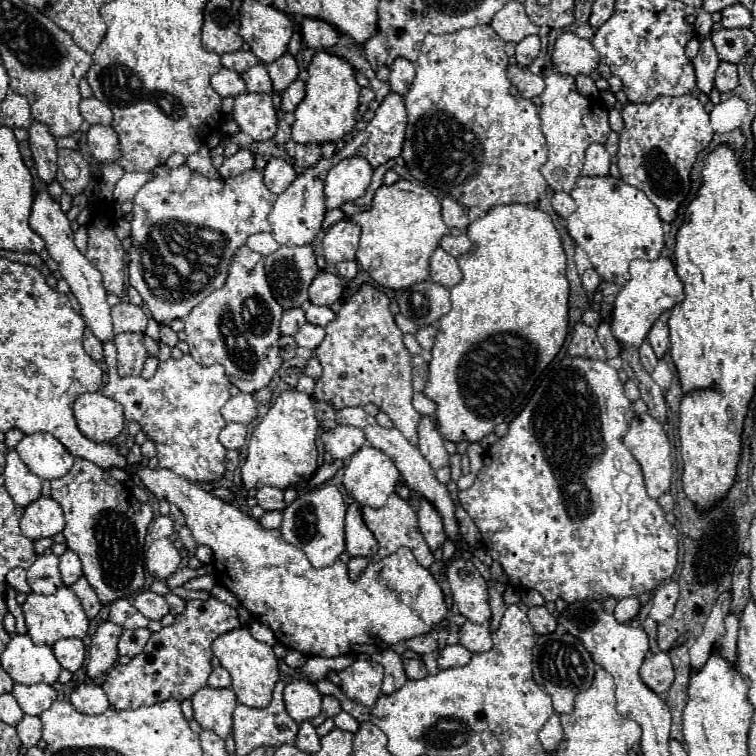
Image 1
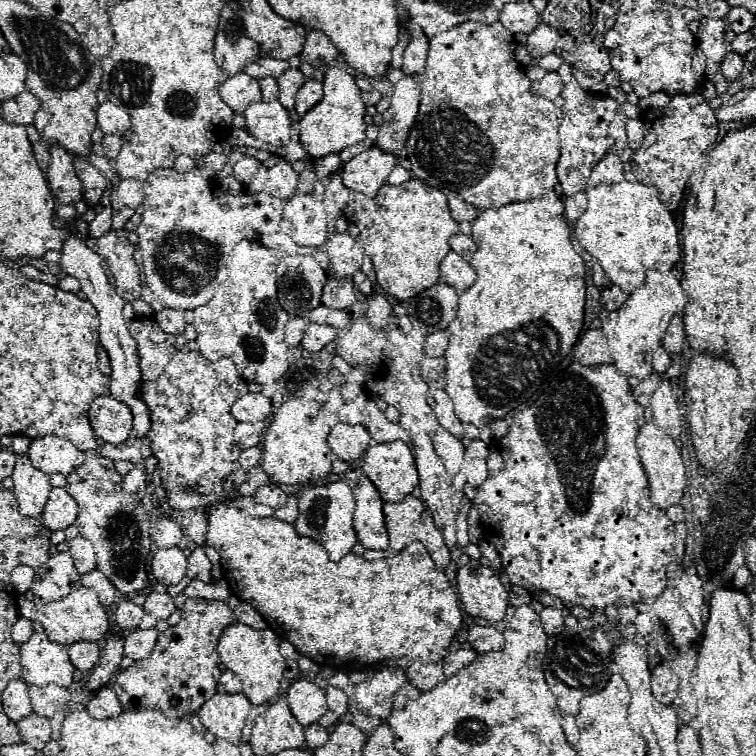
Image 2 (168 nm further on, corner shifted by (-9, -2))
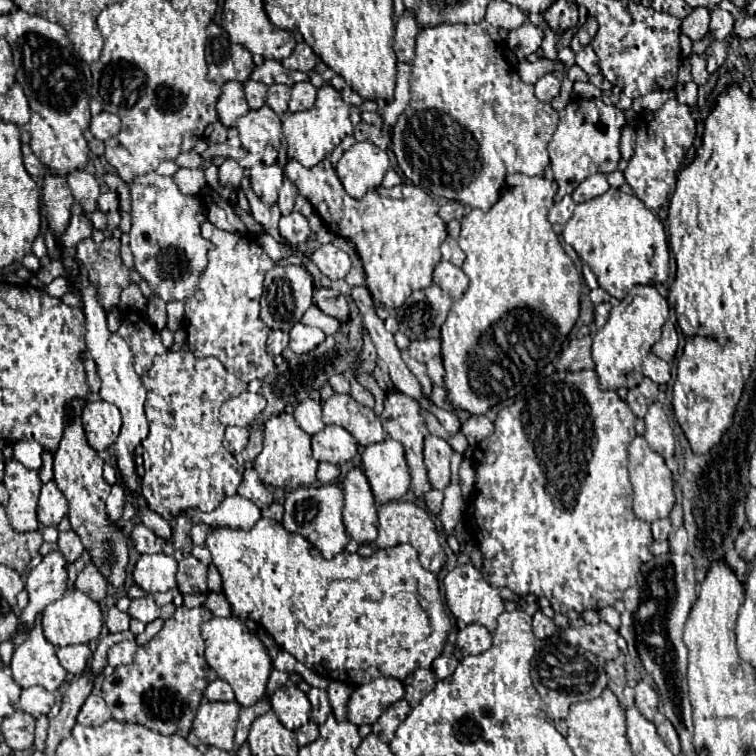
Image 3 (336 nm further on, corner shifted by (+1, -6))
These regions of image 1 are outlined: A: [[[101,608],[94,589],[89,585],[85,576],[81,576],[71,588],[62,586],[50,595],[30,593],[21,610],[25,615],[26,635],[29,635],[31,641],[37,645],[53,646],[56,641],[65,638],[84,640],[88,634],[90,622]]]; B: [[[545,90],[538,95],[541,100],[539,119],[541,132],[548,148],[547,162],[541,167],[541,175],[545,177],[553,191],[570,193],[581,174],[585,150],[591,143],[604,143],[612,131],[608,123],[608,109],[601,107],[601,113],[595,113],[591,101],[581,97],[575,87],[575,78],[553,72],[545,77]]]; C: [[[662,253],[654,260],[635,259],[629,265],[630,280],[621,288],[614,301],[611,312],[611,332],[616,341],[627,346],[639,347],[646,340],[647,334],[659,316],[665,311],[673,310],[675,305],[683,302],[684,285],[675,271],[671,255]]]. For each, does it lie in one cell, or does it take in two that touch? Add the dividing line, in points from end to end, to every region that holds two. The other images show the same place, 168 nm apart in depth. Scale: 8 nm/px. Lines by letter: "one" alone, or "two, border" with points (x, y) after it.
A: two, border (71, 588), (70, 590), (78, 599), (85, 616), (90, 621)
B: one
C: one

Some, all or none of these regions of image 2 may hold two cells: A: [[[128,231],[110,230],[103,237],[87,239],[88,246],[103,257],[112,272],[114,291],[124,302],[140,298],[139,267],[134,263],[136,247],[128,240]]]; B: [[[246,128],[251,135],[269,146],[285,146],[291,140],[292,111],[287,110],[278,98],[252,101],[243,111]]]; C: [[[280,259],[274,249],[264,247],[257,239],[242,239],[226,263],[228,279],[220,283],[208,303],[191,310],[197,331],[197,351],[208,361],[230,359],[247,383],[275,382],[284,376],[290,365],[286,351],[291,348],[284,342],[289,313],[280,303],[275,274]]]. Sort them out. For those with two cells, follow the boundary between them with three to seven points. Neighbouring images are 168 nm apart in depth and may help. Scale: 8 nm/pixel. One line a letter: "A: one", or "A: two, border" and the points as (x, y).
A: one
B: one
C: one

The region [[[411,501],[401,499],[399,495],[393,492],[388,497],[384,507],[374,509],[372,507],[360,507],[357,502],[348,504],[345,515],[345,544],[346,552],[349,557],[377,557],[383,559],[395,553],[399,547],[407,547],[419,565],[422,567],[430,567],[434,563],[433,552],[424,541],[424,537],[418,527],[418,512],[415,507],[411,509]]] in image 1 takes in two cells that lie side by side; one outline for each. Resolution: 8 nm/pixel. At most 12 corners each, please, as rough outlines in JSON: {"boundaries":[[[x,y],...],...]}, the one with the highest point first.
{"boundaries":[[[393,492],[384,507],[363,506],[379,560],[399,547],[428,568],[434,555],[418,527],[417,509]],[[357,502],[347,505],[345,544],[349,557],[373,557],[378,543]]]}

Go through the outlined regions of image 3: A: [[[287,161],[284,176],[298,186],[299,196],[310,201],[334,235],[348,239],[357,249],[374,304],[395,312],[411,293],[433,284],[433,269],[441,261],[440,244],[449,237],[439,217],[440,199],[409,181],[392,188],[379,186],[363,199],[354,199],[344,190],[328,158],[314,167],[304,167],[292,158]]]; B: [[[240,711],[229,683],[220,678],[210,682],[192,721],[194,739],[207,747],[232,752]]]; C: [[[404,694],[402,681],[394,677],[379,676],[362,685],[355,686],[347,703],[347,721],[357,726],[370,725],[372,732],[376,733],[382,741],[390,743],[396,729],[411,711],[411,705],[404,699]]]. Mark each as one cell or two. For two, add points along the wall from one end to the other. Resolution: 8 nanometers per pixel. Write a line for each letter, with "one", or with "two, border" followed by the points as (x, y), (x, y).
A: one
B: two, border (203, 698), (212, 701), (235, 700)
C: two, border (403, 698), (396, 700), (370, 725)

